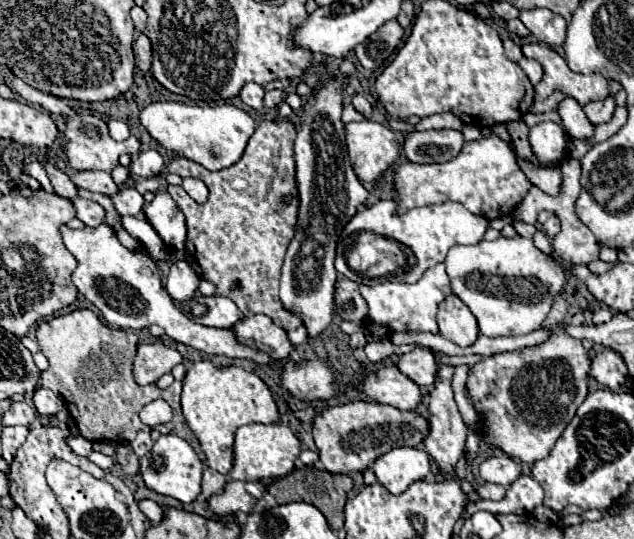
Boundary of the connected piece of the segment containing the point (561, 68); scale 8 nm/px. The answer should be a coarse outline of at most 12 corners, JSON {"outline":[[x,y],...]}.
{"outline":[[522,44],[544,68],[536,100],[554,90],[580,104],[606,100],[602,74],[576,74],[550,46]]}

